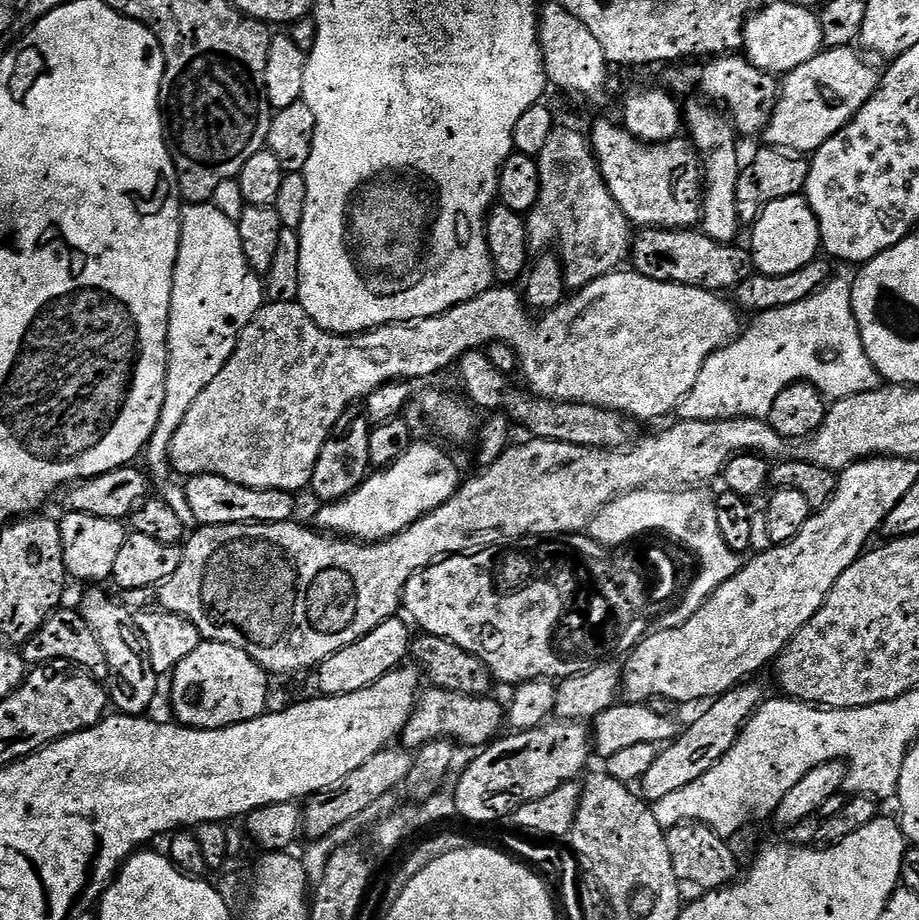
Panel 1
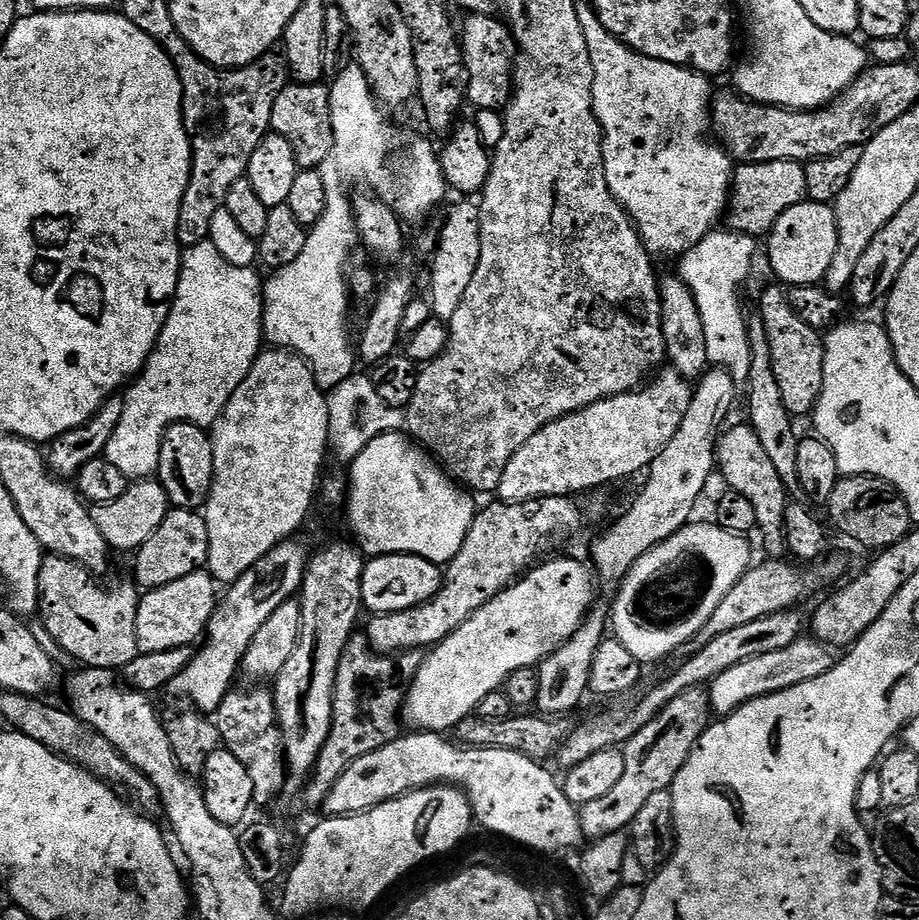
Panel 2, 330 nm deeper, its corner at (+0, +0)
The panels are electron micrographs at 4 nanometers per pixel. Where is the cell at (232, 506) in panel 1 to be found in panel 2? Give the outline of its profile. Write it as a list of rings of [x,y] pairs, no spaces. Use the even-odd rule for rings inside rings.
[[[171,424],[164,431],[160,443],[158,466],[160,467],[158,479],[166,490],[172,508],[192,511],[203,509],[208,502],[214,474],[212,438],[205,429],[199,428],[197,424]]]

